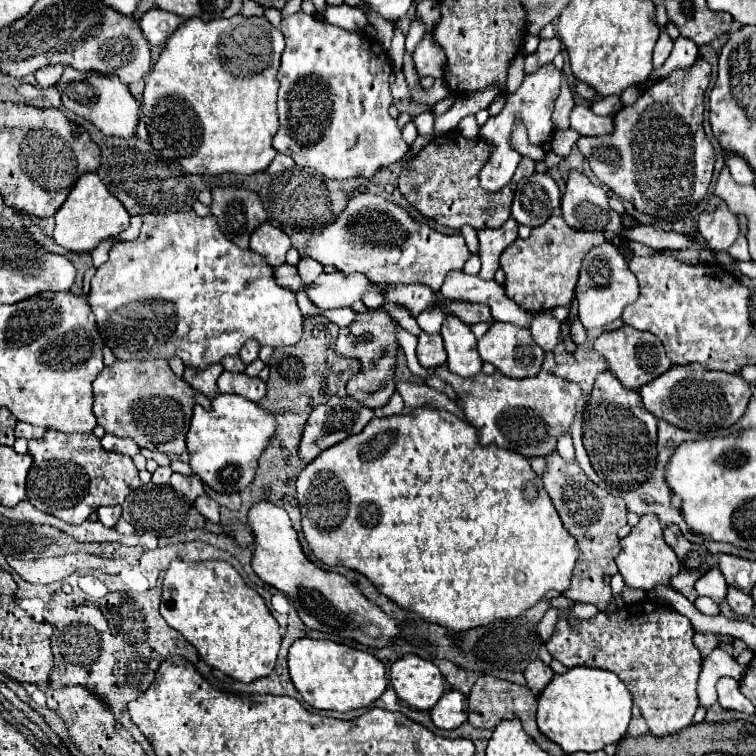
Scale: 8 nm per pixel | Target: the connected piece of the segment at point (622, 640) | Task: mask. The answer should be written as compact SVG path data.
M634 603L626 605L624 609L618 611L618 615L604 615L598 613L592 619L580 621L580 619L560 619L556 625L554 635L546 643L550 655L564 663L566 667L598 667L598 669L608 669L620 677L620 681L628 687L632 693L634 703L640 707L640 713L650 729L652 735L662 737L662 735L674 735L682 729L686 729L692 723L692 715L698 709L698 695L696 695L696 679L700 673L702 657L698 649L692 643L694 629L688 621L688 617L680 615L678 611L666 609L666 607L650 607L650 603Z

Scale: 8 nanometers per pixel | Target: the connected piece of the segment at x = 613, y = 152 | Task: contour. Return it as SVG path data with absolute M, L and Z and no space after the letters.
M698 59L688 71L674 71L666 79L656 81L648 87L634 105L624 107L614 115L614 133L604 137L580 137L578 149L588 159L594 175L608 185L620 199L630 199L632 205L646 215L662 221L676 221L704 199L712 171L714 171L714 149L704 135L704 93L710 83L710 63Z

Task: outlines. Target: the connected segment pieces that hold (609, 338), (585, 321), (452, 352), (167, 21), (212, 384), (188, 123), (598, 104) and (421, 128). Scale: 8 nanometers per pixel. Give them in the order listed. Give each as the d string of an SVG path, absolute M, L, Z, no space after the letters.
M624 325L616 331L604 331L594 341L594 351L606 359L610 371L620 379L620 383L628 389L634 389L634 391L638 391L644 383L656 379L658 375L666 373L672 367L660 339L656 339L652 333L638 331L630 325Z
M608 241L598 247L592 247L592 251L588 251L588 255L582 261L580 279L576 287L578 319L582 321L582 325L586 329L600 329L608 325L610 321L622 315L626 305L636 301L636 295L638 295L638 281L636 275L630 271L624 255Z
M446 317L442 325L444 347L448 353L448 369L460 377L474 377L482 371L482 359L476 349L476 337L458 317Z
M148 9L142 19L140 19L140 29L144 39L156 47L166 43L166 39L170 37L170 33L180 25L180 17L160 11L160 9Z
M220 363L216 365L210 365L206 369L188 369L184 371L184 381L188 385L192 385L196 391L204 393L206 397L214 399L220 391L218 391L218 385L216 385L216 379L220 377L220 373L224 371L224 367Z
M234 15L230 19L212 21L192 17L184 21L164 45L146 79L142 113L152 147L162 151L170 161L178 161L188 173L218 175L232 171L252 175L264 171L276 155L272 139L278 131L276 73L282 51L284 35L266 17Z
M618 95L602 97L602 99L594 101L594 105L592 105L592 111L598 115L614 115L618 109L622 109L622 101Z
M426 111L426 113L420 113L416 119L416 129L422 137L434 137L434 113L432 111Z

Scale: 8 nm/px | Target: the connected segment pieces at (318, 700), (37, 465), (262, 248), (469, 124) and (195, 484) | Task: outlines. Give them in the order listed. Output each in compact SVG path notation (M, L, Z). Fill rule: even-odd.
M302 637L292 643L288 653L290 677L302 699L314 709L352 711L374 703L388 687L386 667L368 651L360 651L352 645Z
M48 429L44 437L28 441L34 463L28 471L28 501L66 523L86 521L102 505L122 505L140 487L138 469L128 455L104 451L94 433L60 433Z
M262 223L252 233L250 247L252 247L252 251L260 251L260 255L264 255L266 263L276 267L286 261L286 253L290 249L290 237L282 229L272 227L270 223Z
M468 115L468 117L464 117L464 119L458 123L458 129L460 129L460 133L462 133L464 137L476 137L480 127L478 127L476 119L474 119L472 115Z
M172 473L170 485L172 485L176 491L180 491L182 495L186 495L190 501L194 501L198 495L204 493L204 485L202 485L202 481L200 481L196 475L186 477L186 475L180 475L180 473Z

